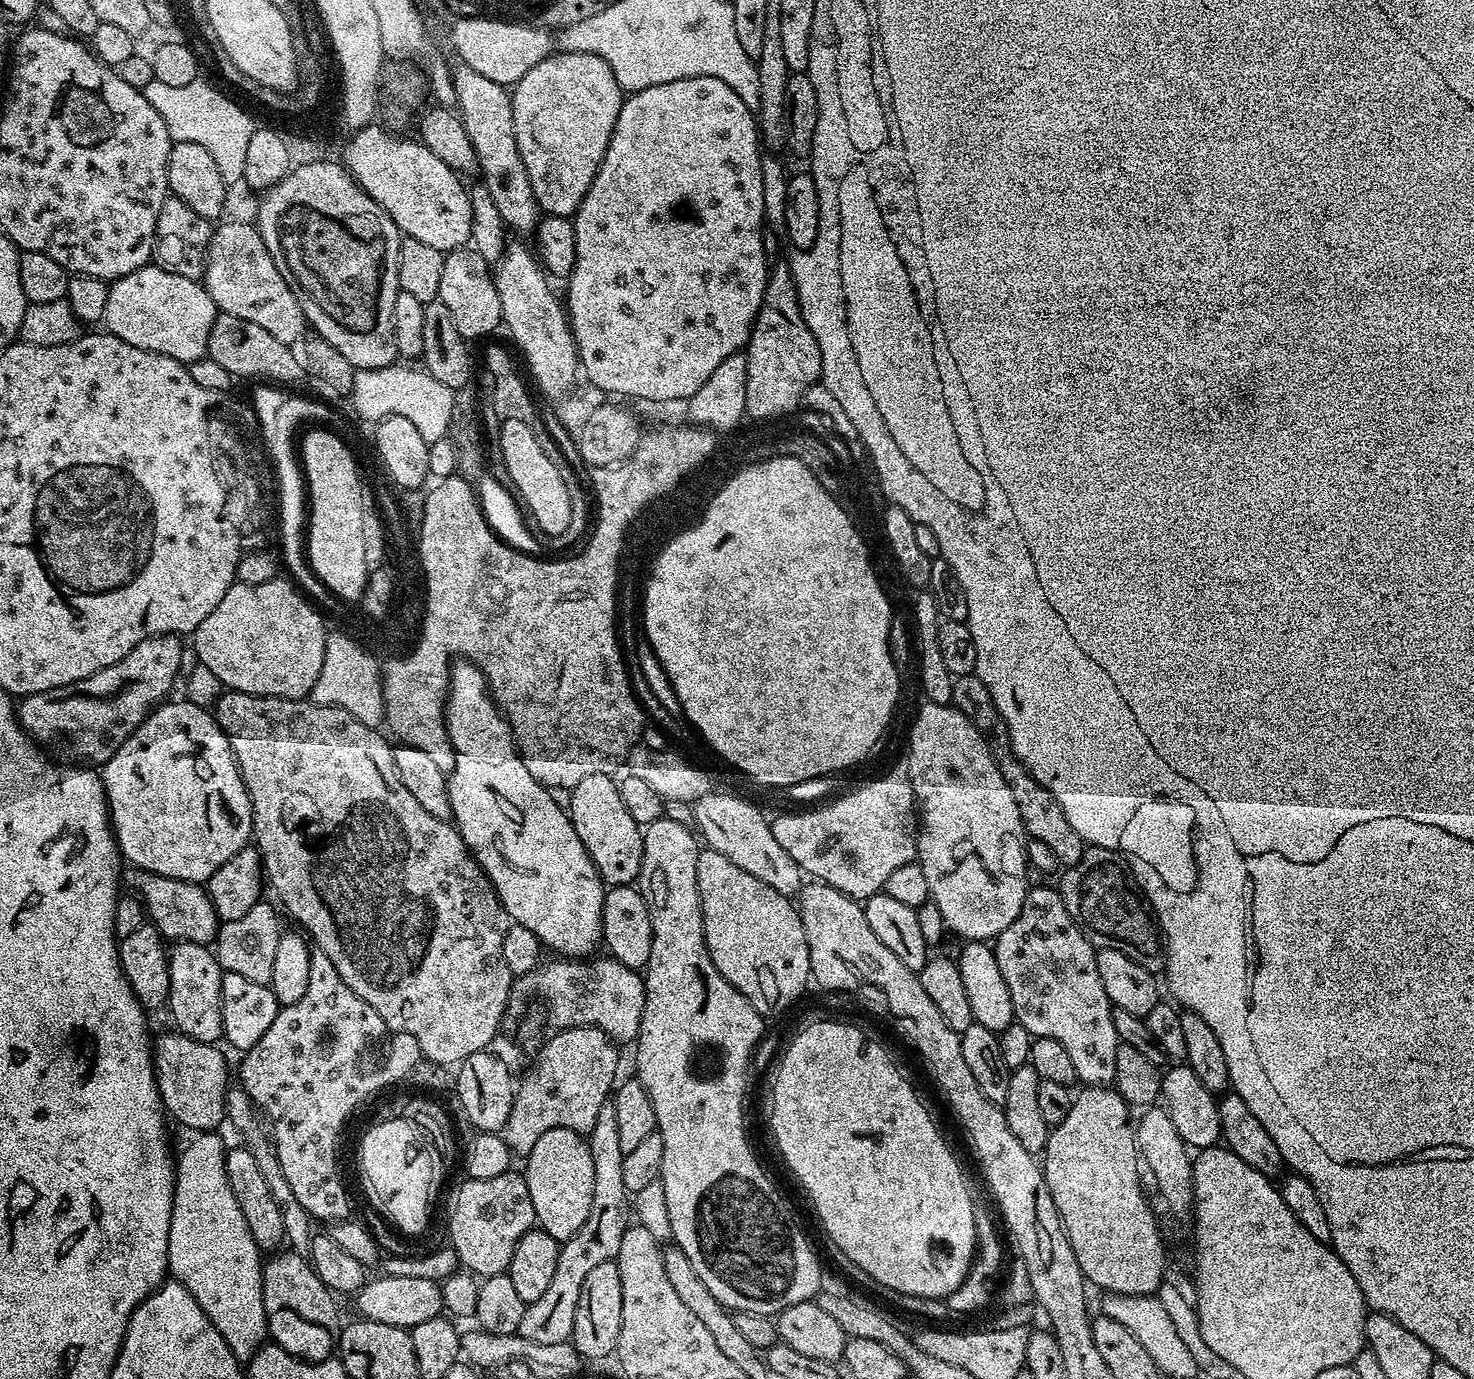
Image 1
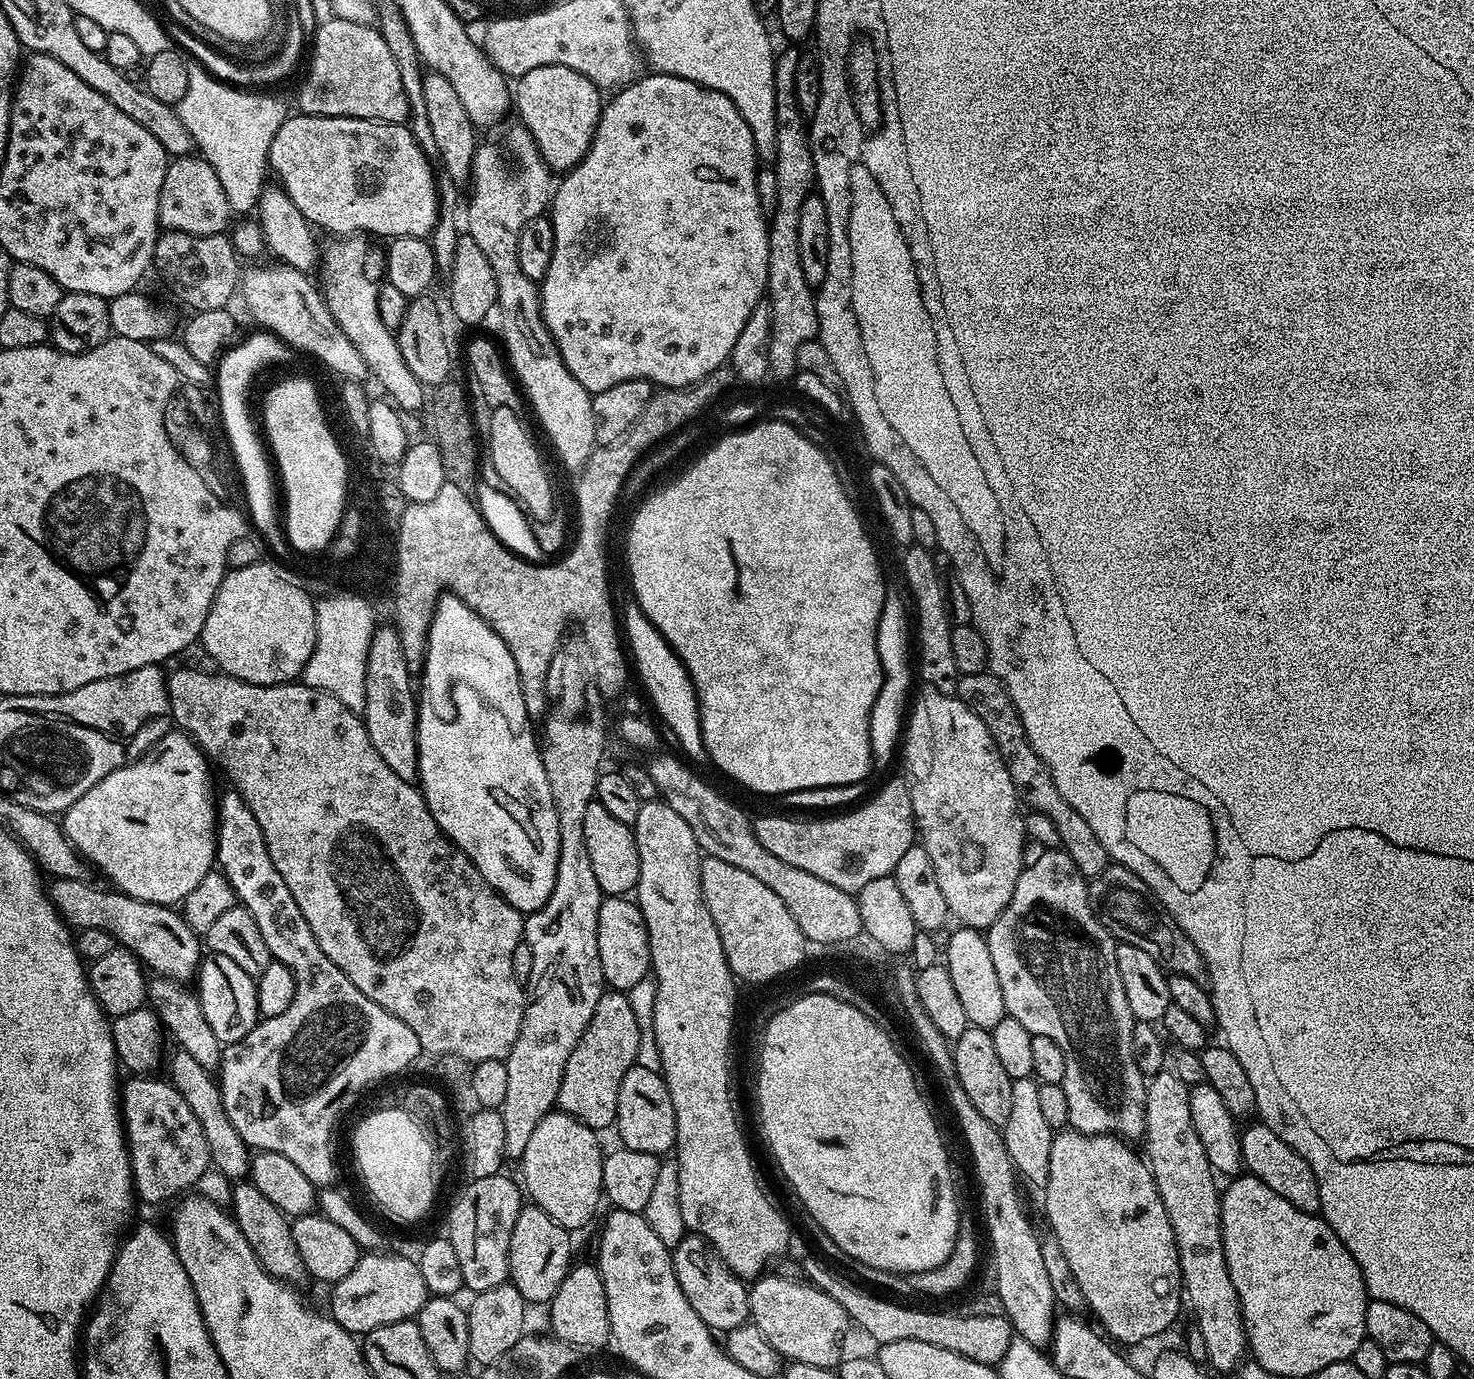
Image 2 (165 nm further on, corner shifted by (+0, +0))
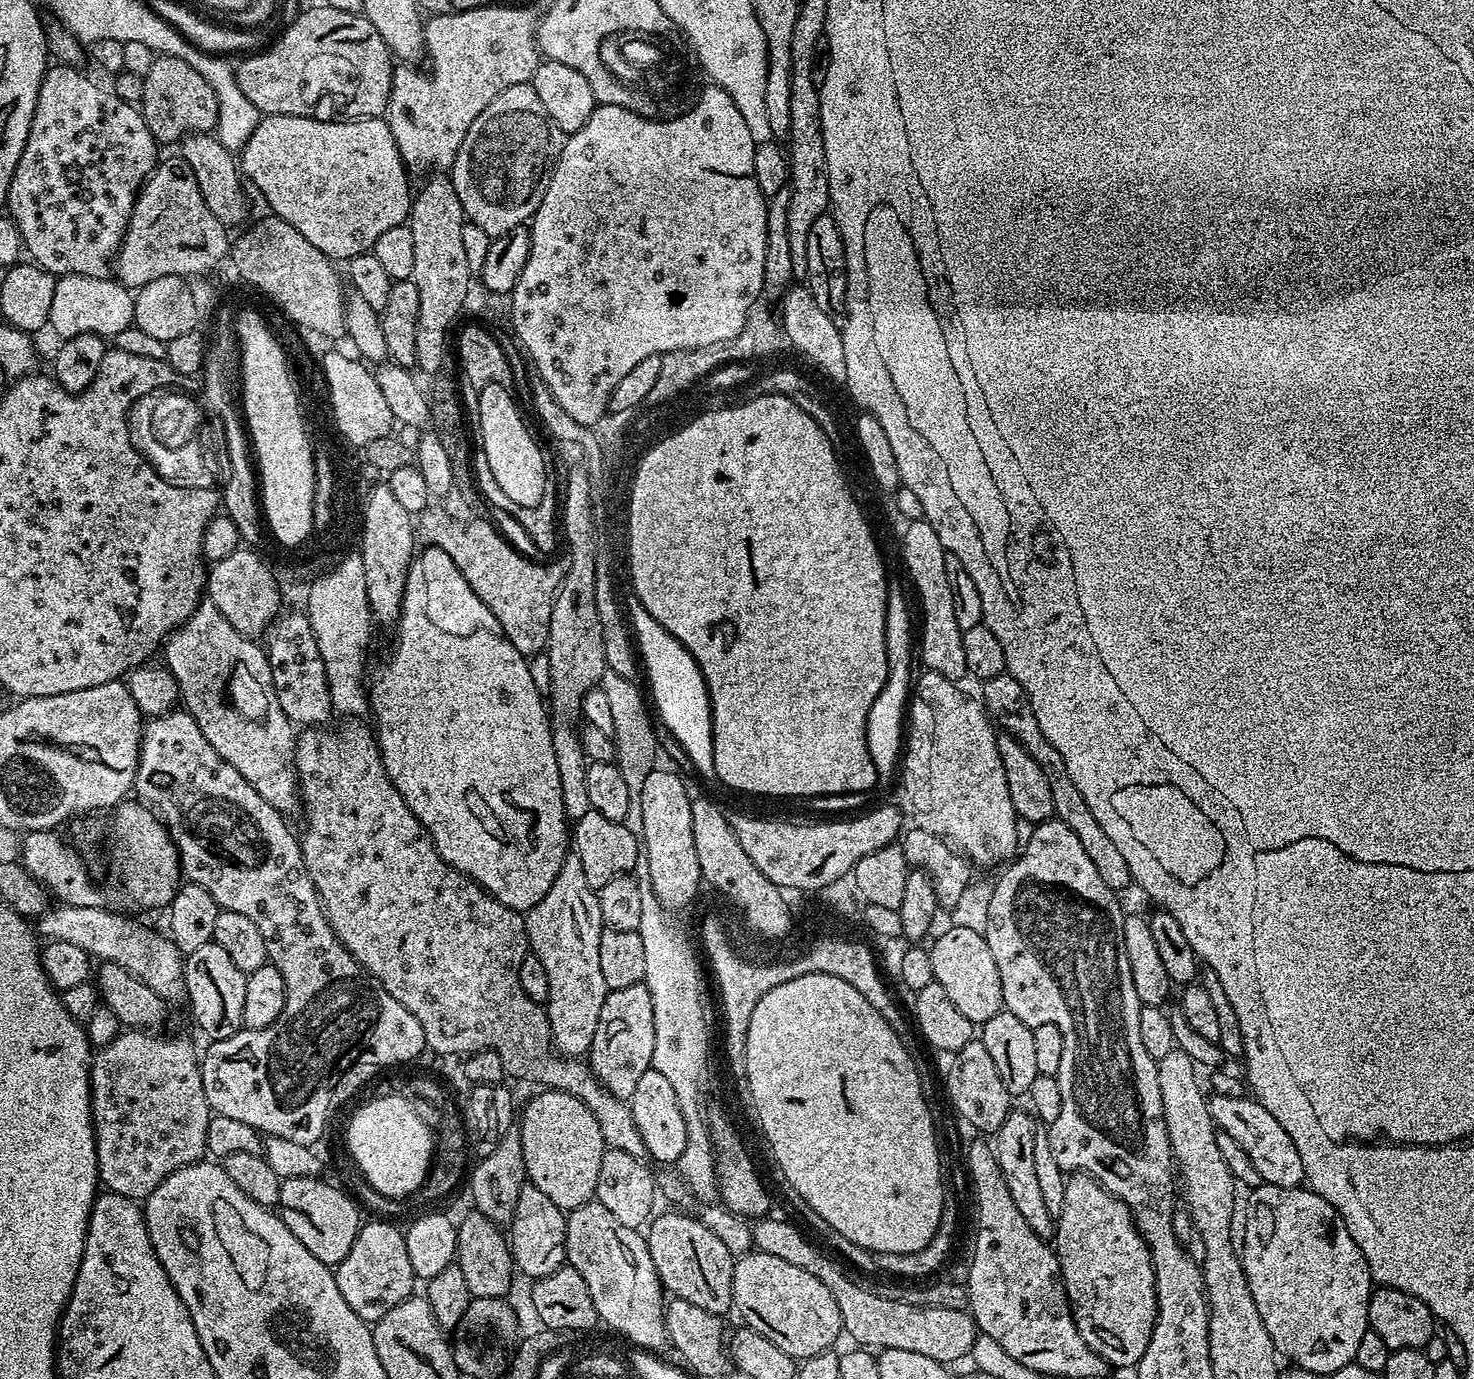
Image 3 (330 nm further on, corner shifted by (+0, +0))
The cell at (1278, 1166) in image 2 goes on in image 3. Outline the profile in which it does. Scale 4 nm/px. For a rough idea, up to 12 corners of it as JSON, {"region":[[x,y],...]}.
{"region":[[1212,1096],[1215,1127],[1265,1184],[1299,1187],[1302,1158],[1255,1098]]}

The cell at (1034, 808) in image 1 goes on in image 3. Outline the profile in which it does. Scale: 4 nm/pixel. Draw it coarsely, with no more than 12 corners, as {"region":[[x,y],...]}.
{"region":[[983,681],[982,707],[1042,766],[1055,819],[1082,842],[1113,890],[1130,866],[1098,826],[1066,762],[1034,718],[1022,681]]}

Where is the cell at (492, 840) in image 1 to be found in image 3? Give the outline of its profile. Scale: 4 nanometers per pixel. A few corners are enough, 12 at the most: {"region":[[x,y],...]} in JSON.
{"region":[[408,572],[367,685],[390,782],[517,910],[565,856],[550,712]]}

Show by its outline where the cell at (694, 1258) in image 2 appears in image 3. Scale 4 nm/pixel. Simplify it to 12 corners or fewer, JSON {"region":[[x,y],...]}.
{"region":[[653,1215],[665,1293],[723,1317],[734,1257],[700,1218]]}

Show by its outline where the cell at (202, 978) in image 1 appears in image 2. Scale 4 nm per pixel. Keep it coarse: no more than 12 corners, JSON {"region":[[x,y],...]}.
{"region":[[64,877],[52,905],[106,930],[155,975],[199,973],[201,937],[175,907]]}

